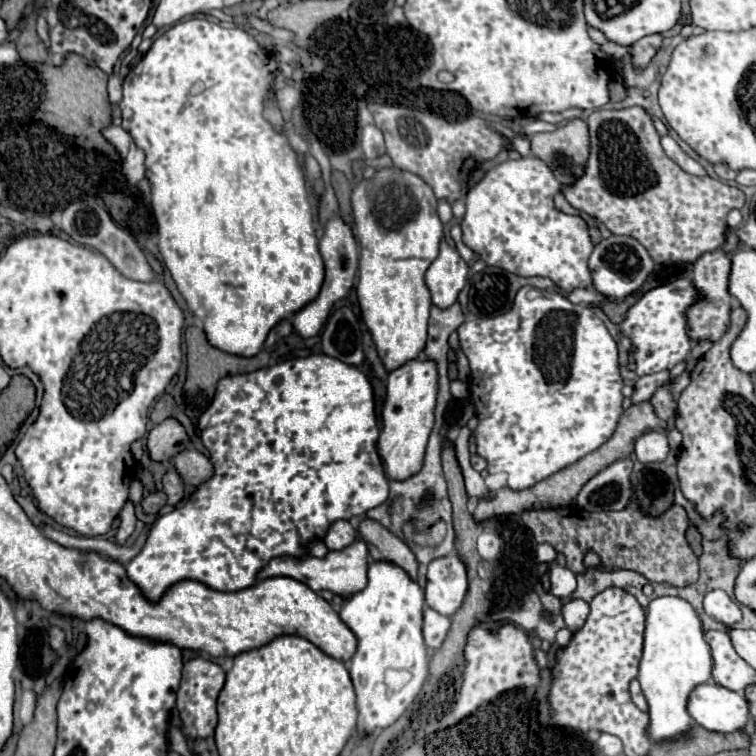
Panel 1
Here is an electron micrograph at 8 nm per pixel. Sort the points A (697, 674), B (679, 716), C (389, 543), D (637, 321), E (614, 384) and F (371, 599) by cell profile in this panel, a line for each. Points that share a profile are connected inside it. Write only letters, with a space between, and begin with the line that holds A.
A B
C
D
E
F

